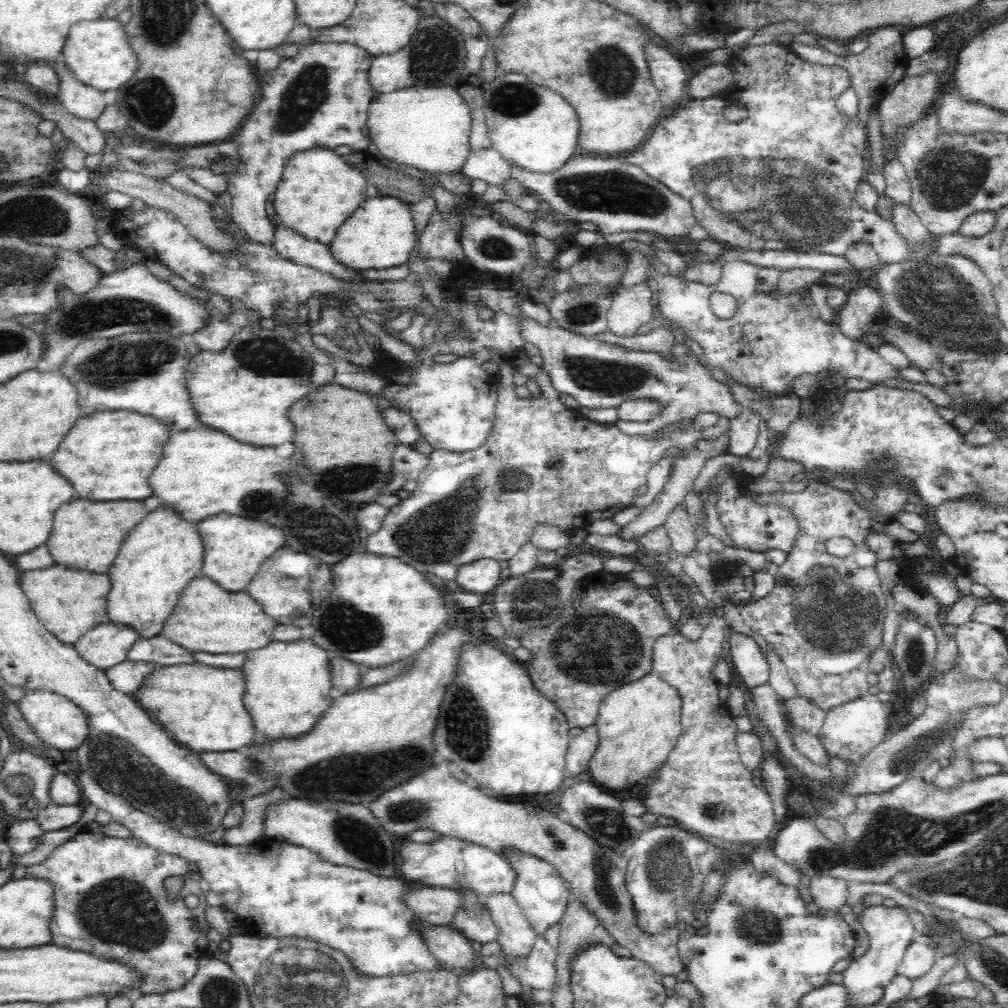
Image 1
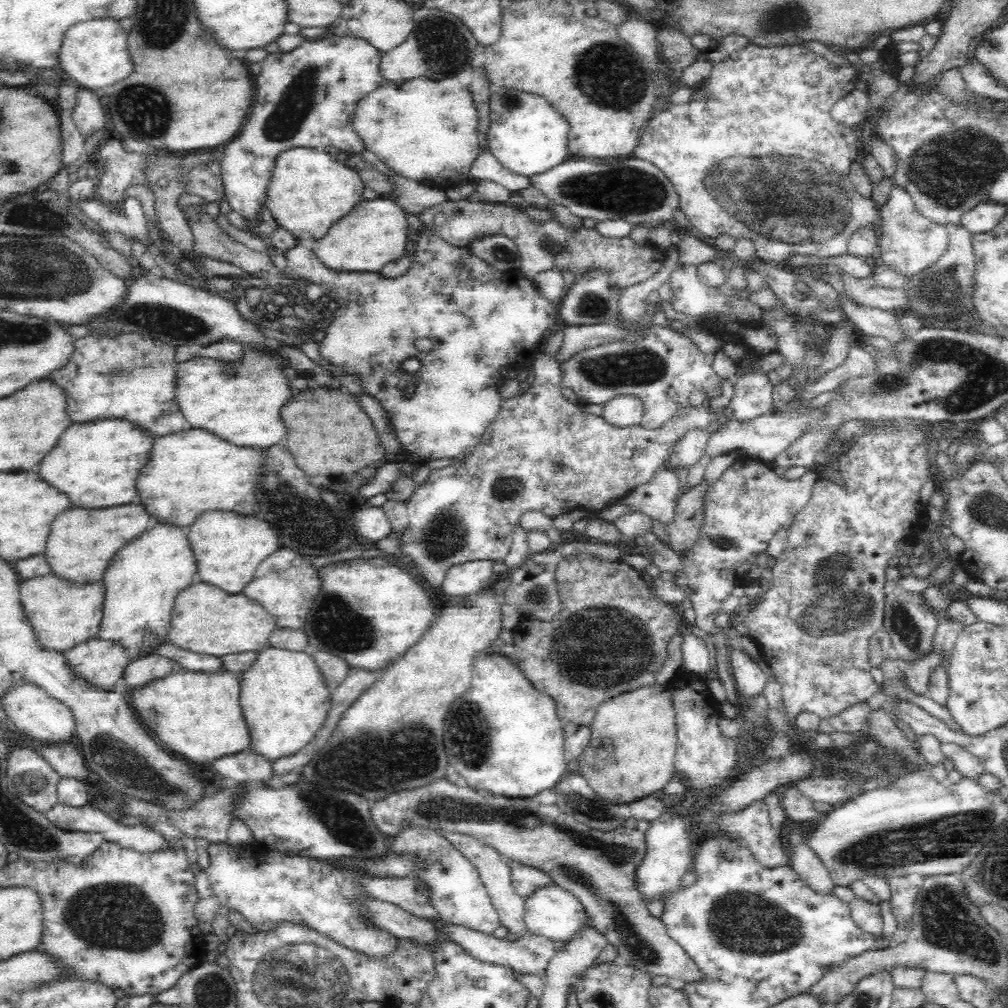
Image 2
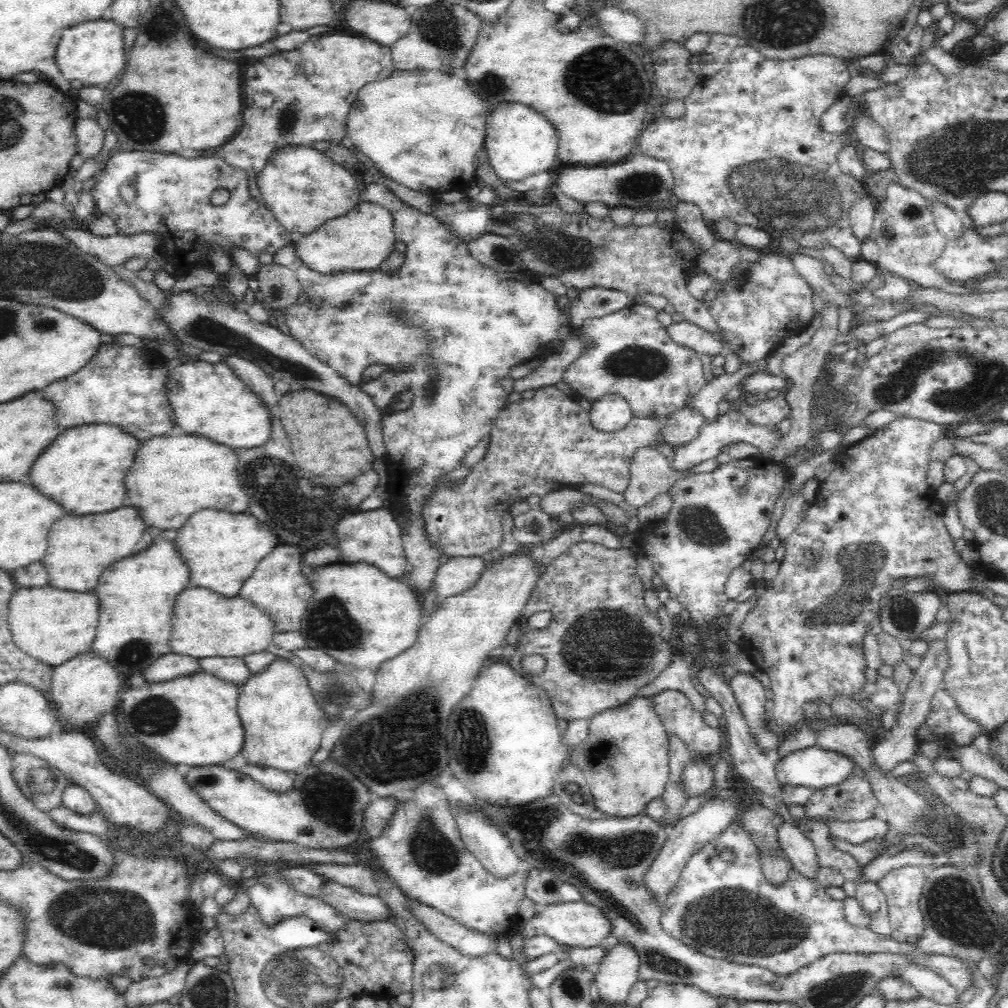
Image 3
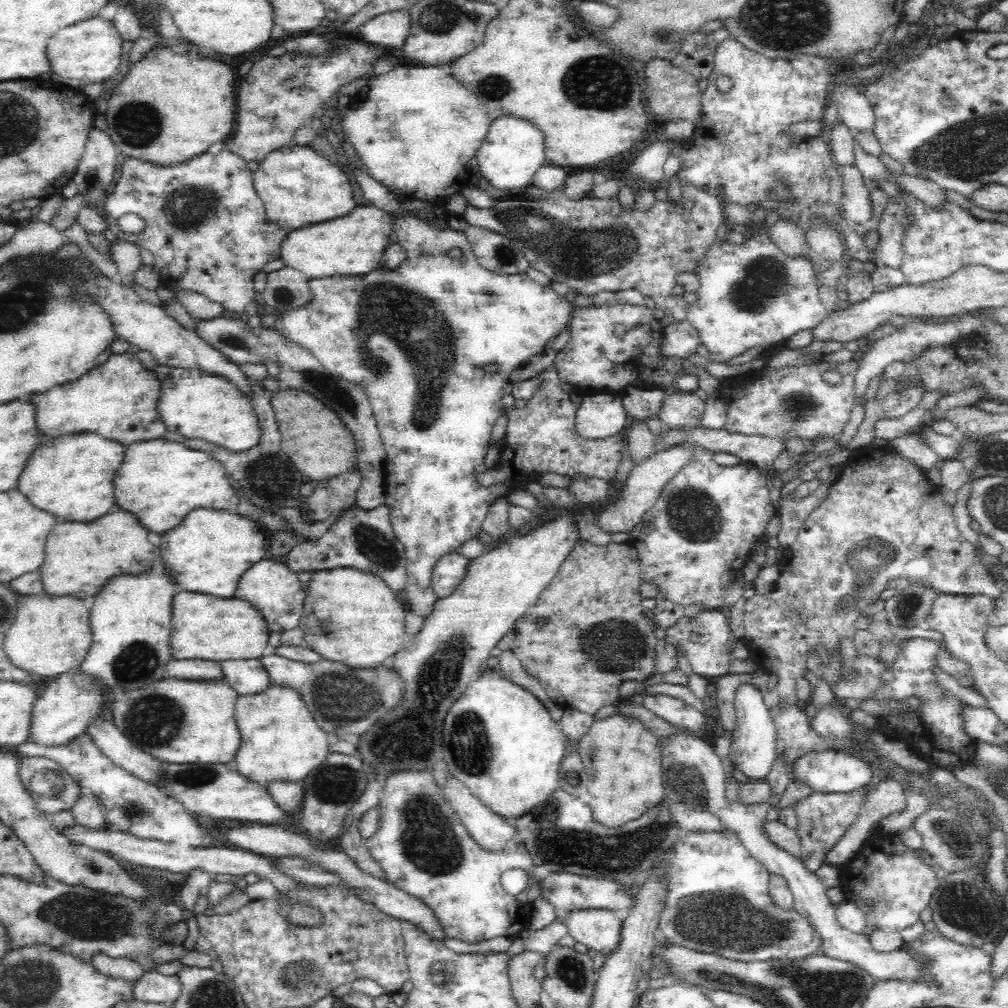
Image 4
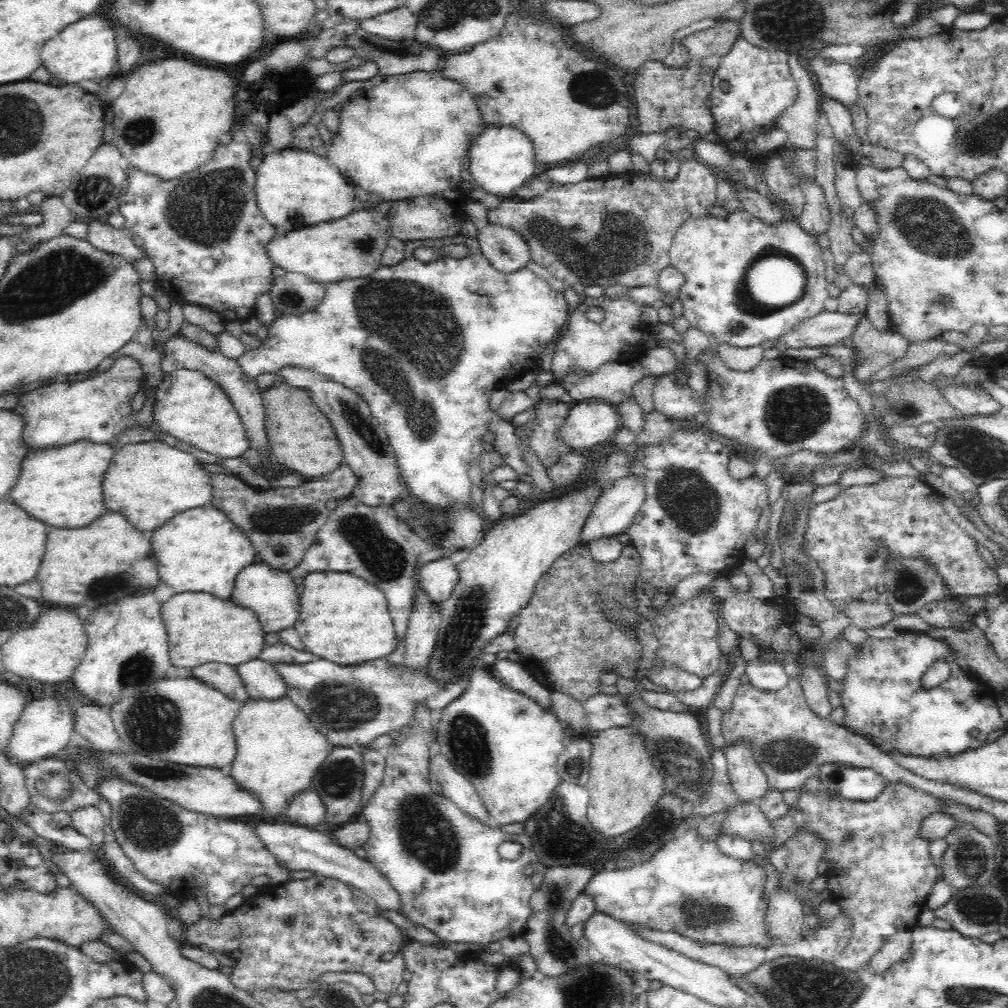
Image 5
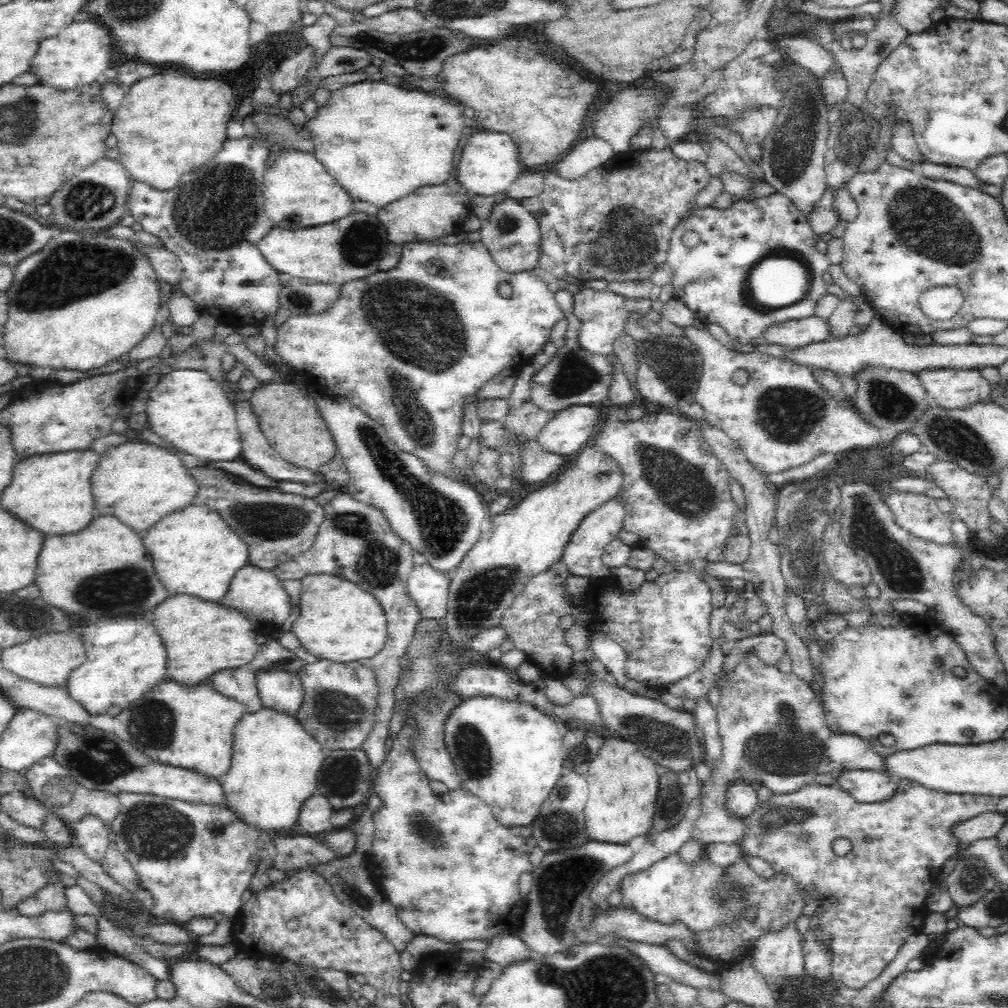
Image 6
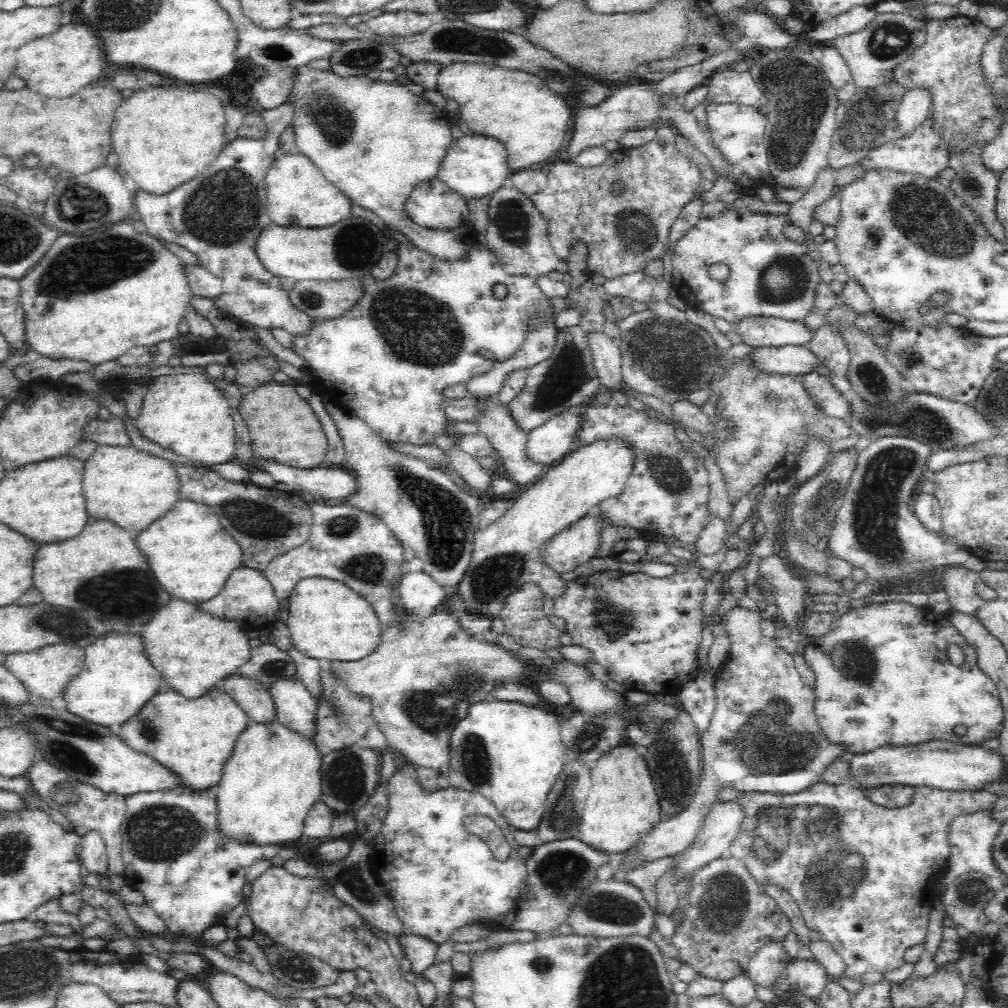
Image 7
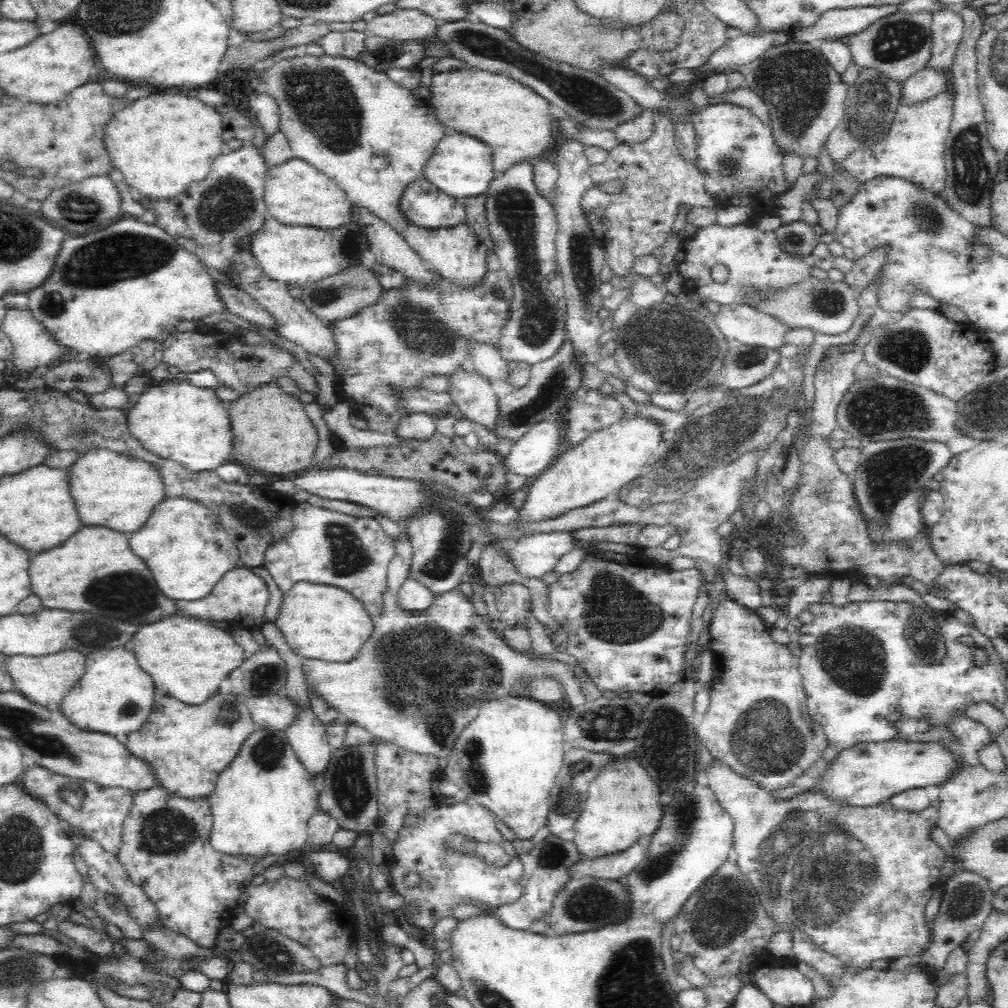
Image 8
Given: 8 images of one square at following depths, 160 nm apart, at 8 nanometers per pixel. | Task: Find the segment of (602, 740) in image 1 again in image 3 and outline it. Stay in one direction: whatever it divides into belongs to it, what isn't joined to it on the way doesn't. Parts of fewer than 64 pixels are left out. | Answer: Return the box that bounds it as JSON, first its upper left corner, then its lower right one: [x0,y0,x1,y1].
[568,697,670,818]

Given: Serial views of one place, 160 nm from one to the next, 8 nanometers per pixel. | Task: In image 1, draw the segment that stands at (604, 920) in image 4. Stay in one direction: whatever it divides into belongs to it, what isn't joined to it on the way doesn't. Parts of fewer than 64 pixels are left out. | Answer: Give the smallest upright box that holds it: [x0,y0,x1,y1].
[504,852,572,935]

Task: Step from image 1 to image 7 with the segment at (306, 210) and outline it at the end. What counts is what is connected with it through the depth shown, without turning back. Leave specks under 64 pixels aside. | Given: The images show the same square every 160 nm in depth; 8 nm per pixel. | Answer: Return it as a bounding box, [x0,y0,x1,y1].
[265,154,351,228]

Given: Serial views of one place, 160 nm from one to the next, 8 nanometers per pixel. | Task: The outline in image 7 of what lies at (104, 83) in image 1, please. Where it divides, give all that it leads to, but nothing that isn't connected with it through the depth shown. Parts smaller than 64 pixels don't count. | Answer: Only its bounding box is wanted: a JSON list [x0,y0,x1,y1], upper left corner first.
[12,24,102,98]

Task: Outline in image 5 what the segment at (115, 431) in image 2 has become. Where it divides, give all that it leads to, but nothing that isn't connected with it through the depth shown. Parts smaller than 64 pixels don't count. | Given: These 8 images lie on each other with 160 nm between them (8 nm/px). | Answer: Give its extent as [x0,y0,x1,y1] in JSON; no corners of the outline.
[6,440,114,528]

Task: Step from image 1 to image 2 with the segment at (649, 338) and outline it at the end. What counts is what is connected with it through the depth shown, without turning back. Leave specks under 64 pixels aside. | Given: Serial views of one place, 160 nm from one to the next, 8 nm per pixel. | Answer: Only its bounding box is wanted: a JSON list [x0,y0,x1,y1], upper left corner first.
[554,323,633,364]

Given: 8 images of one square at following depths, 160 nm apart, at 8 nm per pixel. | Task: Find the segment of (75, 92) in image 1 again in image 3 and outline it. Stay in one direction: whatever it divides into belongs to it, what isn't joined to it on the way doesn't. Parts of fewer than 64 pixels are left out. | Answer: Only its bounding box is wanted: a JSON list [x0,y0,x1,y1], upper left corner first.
[76,118,104,160]

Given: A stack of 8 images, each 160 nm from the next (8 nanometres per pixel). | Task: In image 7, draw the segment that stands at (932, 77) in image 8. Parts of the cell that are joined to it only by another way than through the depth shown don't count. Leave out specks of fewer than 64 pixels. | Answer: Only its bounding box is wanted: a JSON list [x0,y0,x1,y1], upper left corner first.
[896,87,932,134]

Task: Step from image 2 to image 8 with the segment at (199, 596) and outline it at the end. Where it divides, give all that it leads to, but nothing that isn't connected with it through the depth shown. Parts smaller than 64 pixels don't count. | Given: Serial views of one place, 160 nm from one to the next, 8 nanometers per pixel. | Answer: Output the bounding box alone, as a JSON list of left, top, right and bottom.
[128,614,245,706]

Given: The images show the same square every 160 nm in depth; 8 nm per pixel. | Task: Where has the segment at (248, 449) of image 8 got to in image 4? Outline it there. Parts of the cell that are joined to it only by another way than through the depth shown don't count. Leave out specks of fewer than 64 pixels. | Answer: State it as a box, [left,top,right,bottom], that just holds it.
[269,388,356,481]

